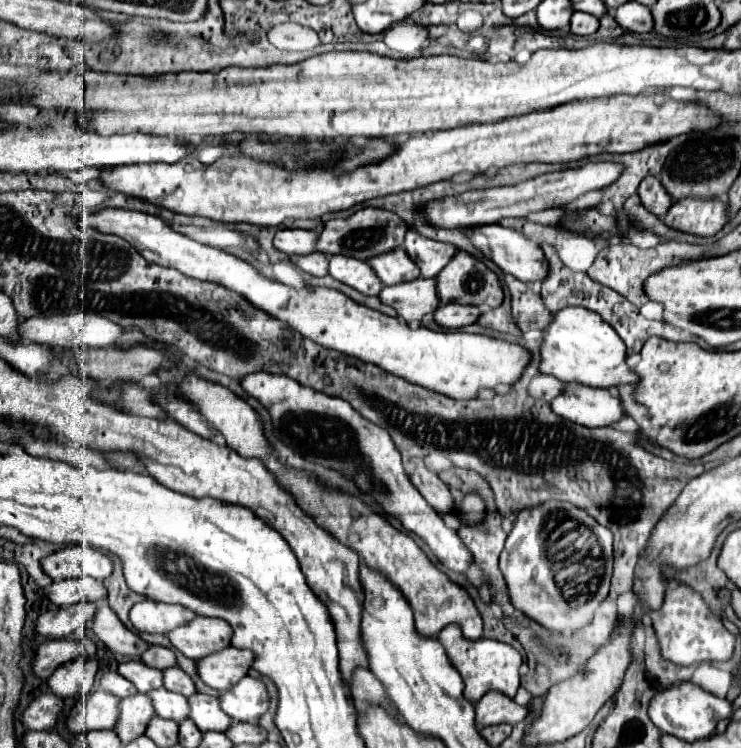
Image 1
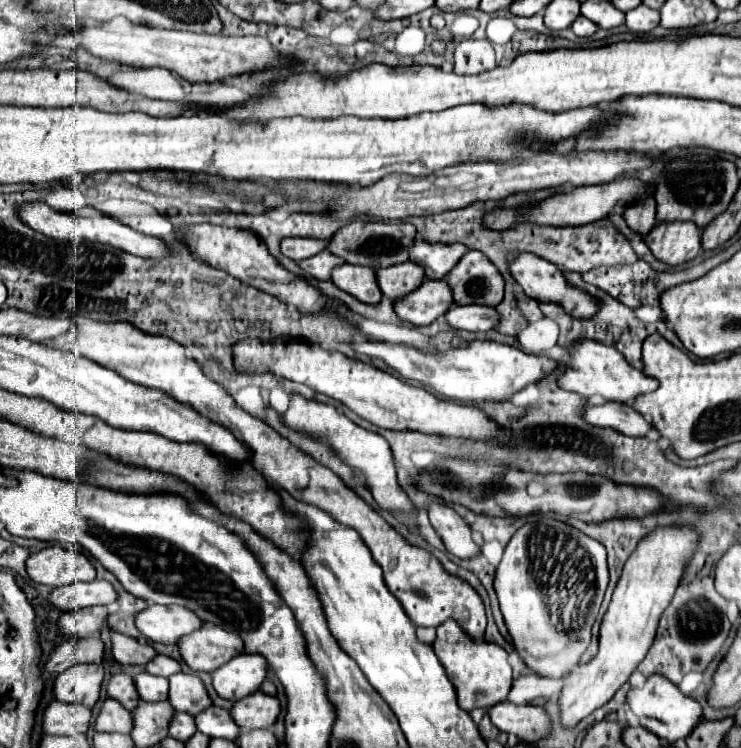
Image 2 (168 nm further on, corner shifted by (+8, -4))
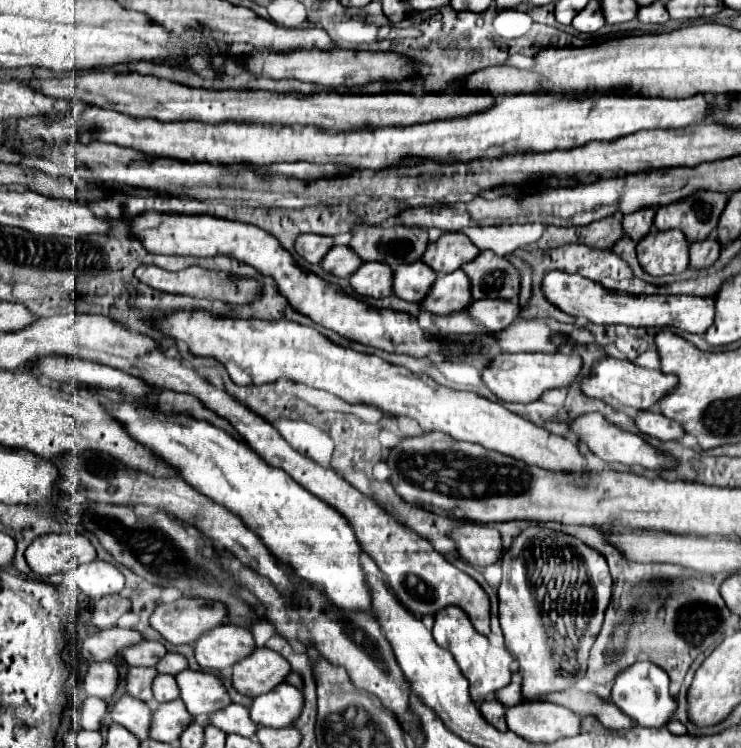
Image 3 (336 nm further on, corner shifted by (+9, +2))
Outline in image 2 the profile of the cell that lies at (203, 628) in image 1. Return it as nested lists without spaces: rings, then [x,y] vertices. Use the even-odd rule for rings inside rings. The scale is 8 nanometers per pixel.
[[[204,624],[196,632],[182,636],[178,640],[178,650],[182,660],[194,672],[212,672],[230,658],[242,654],[242,640],[234,632],[226,632],[220,626]]]

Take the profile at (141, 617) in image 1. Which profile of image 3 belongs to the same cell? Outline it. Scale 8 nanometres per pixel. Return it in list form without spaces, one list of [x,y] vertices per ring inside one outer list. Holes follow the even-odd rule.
[[[179,598],[157,606],[157,610],[151,614],[151,628],[171,644],[193,644],[205,630],[221,626],[225,618],[227,614],[221,602]]]

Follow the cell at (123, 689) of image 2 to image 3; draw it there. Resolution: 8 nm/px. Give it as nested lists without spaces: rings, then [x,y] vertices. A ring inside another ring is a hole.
[[[129,668],[127,692],[143,702],[153,702],[151,684],[153,684],[153,678],[157,678],[157,674],[159,672],[155,668]]]

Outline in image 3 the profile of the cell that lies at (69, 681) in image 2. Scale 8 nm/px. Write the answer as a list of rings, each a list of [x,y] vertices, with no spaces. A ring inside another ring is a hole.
[[[93,662],[83,680],[87,696],[111,700],[119,684],[119,670],[113,662]]]

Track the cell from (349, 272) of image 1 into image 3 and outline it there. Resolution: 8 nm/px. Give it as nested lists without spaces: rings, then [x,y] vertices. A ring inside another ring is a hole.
[[[365,262],[349,282],[361,296],[385,298],[393,294],[393,268],[383,262]]]

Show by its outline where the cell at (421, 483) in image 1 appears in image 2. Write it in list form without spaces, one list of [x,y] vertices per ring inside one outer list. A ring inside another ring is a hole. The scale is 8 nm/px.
[[[430,504],[428,516],[450,554],[464,560],[480,554],[480,546],[474,542],[470,526],[448,504]]]

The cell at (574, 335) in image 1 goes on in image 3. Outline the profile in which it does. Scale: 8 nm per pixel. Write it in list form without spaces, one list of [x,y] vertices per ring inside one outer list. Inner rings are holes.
[[[603,358],[595,364],[595,372],[587,378],[583,378],[581,388],[589,398],[597,398],[603,400],[609,406],[623,406],[623,408],[631,408],[635,412],[641,410],[651,410],[661,398],[665,398],[665,394],[669,394],[671,390],[675,390],[677,386],[677,376],[673,374],[665,374],[661,370],[645,370],[635,366],[629,360],[619,360],[619,358]]]

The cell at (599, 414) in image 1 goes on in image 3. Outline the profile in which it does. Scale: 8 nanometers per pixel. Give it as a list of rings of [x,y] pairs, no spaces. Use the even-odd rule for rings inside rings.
[[[643,410],[635,414],[635,422],[643,434],[653,436],[657,440],[679,440],[685,436],[685,430],[681,428],[681,424],[677,424],[675,420],[669,420],[661,412]]]

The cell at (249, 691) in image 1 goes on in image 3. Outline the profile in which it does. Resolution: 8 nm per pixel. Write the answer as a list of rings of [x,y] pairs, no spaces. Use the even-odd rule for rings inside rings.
[[[283,682],[271,692],[255,698],[249,712],[259,726],[285,728],[295,724],[295,720],[303,710],[303,704],[305,704],[305,698],[301,690]]]

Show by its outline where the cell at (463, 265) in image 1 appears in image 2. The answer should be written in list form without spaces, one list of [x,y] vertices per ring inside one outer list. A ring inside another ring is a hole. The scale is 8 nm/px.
[[[476,250],[462,256],[462,260],[446,276],[446,282],[452,290],[454,306],[480,304],[494,308],[504,296],[504,278],[494,264]]]

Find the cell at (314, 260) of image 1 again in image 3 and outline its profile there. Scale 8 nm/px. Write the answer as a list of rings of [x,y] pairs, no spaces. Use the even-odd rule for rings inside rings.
[[[333,246],[321,262],[327,272],[341,278],[349,278],[349,274],[353,274],[353,270],[357,270],[357,266],[361,264],[361,258],[357,258],[357,254],[349,250],[349,246]]]

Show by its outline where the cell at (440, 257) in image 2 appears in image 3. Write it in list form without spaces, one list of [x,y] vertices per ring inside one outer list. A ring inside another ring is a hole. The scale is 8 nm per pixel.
[[[447,232],[437,242],[429,242],[421,262],[431,266],[437,274],[451,274],[451,270],[477,258],[479,248],[461,232]]]

